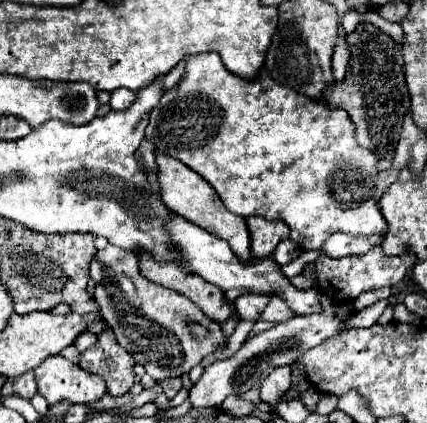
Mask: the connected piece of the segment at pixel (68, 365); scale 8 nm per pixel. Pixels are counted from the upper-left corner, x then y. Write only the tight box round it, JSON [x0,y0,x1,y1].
[34,355,106,405]

